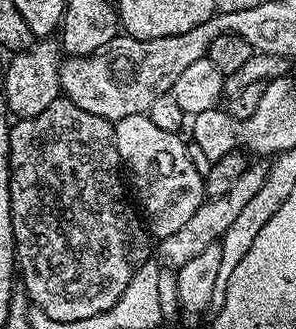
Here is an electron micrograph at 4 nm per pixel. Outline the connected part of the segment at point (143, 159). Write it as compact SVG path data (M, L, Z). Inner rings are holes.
M148 113L123 116L123 120L114 125L113 131L121 165L135 198L137 193L136 201L148 233L160 240L171 236L171 232L179 232L179 228L183 228L183 224L195 216L207 197L205 179L195 164L191 164L191 156L187 156L187 145L181 142L182 135L163 132L163 128L151 124Z

